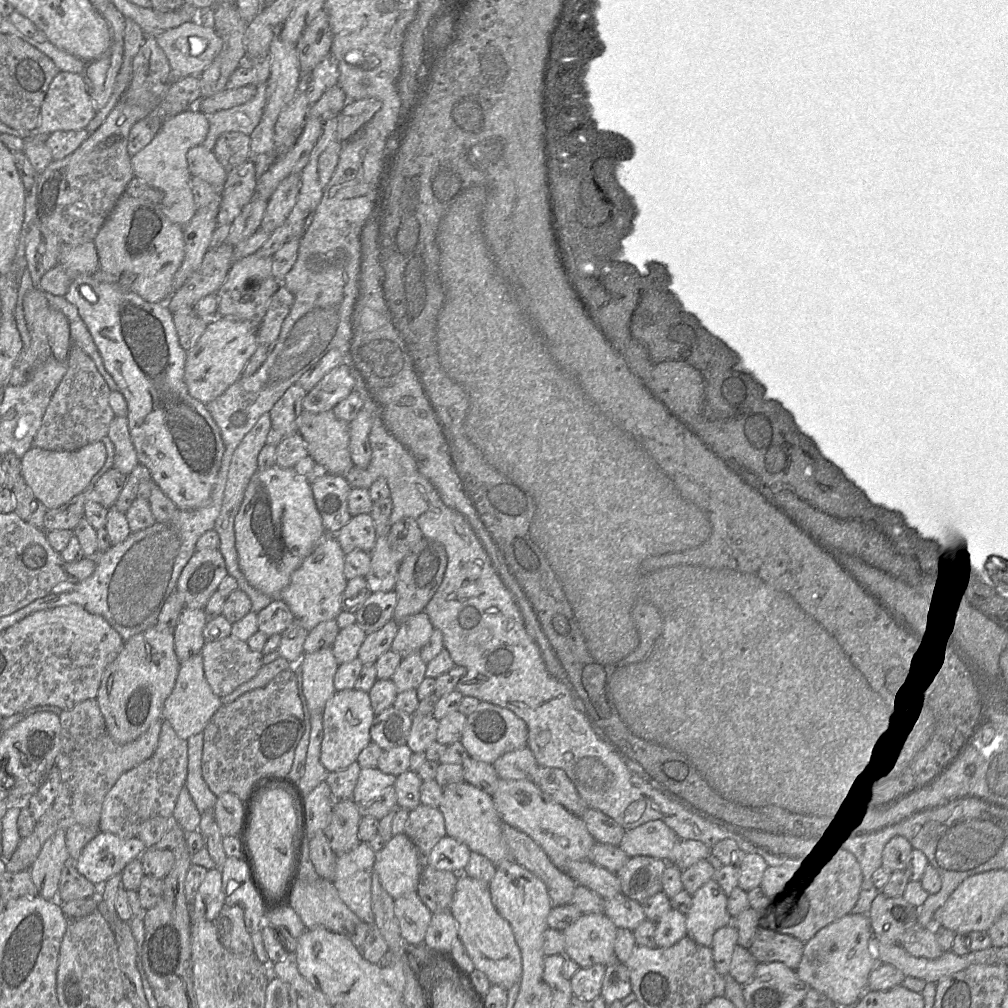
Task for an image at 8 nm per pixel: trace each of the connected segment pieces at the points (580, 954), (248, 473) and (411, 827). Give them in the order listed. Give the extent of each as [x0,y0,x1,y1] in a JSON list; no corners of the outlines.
[[563,913,618,968],[214,413,274,613],[404,804,446,857]]

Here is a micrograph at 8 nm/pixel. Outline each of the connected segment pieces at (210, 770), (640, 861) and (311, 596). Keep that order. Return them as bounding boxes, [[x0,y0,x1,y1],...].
[[202,668,304,800],[616,856,667,903],[280,534,348,631]]

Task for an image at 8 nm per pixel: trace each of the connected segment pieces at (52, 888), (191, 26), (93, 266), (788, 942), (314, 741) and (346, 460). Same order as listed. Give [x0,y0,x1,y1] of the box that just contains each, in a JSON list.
[[29,831,71,900],[155,12,221,79],[39,241,100,296],[748,920,804,970],[298,714,328,796],[297,410,354,476]]

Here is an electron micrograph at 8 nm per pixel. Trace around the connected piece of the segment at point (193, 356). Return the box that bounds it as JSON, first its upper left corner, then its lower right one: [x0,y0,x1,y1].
[184,317,258,405]

